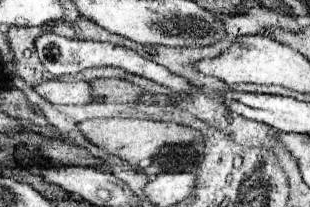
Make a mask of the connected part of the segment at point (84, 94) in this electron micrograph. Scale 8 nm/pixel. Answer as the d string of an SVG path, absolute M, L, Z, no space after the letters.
M46 81L40 85L32 85L32 89L46 99L48 103L54 105L86 105L92 103L92 87L86 81L76 81L76 83L66 83L66 81Z

